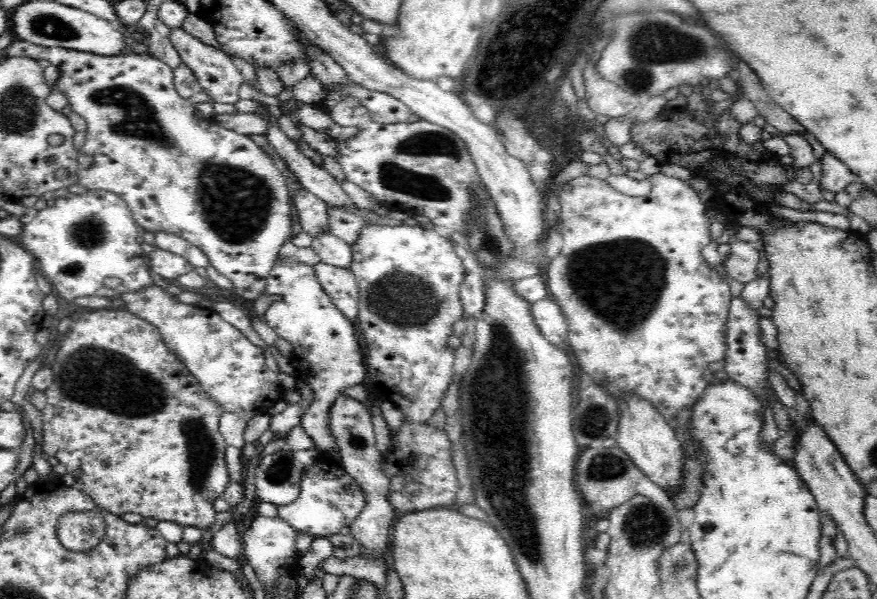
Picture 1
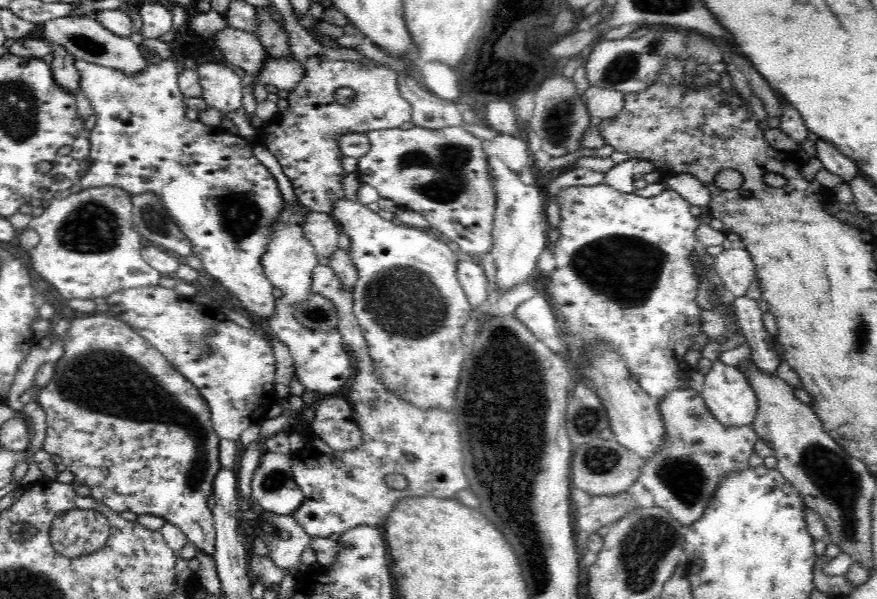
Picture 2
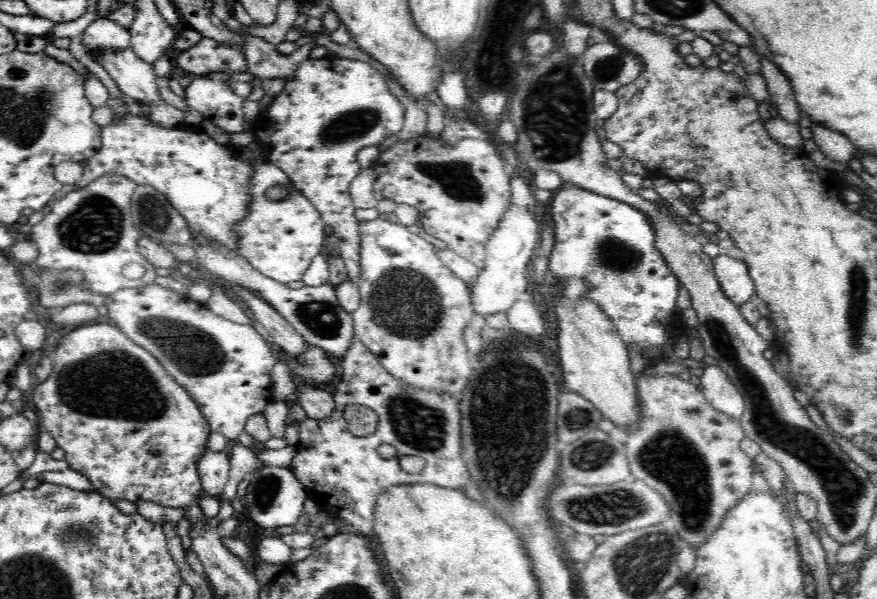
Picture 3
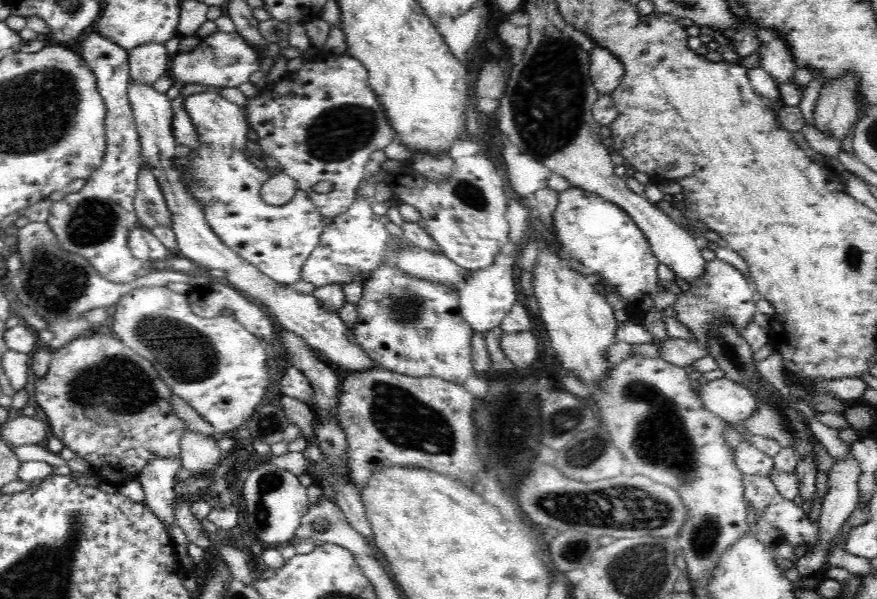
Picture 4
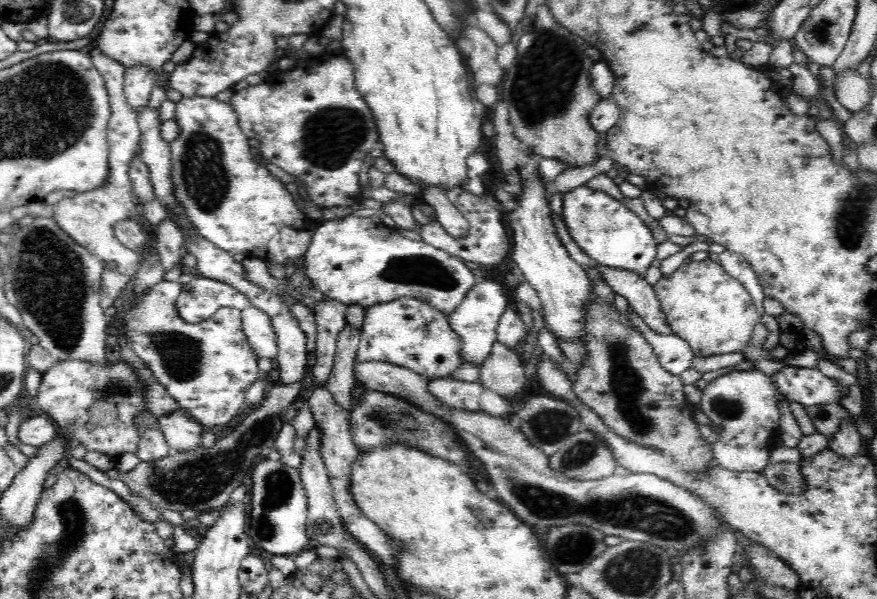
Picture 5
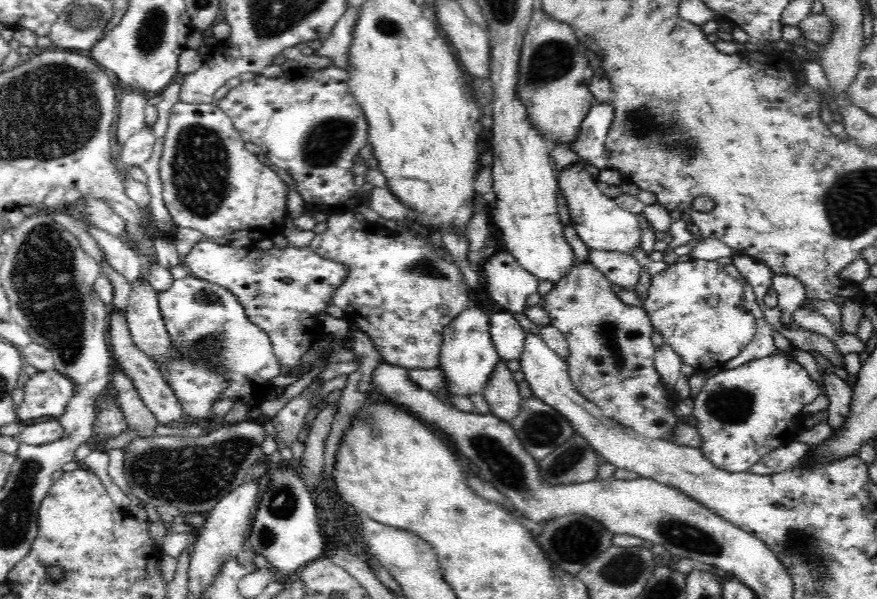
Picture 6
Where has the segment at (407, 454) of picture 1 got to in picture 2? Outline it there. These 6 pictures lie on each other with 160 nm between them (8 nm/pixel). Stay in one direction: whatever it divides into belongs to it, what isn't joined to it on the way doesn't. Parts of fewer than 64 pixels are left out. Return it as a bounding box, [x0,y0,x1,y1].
[291,264,469,537]

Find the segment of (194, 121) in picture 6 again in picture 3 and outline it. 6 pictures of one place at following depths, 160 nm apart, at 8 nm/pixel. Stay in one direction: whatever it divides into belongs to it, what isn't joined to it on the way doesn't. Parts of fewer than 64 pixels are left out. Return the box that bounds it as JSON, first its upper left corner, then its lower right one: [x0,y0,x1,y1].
[185,75,328,284]

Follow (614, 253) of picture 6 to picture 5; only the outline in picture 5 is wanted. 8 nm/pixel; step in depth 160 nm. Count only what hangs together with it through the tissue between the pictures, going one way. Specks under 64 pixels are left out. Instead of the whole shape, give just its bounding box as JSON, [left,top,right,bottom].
[598,266,673,336]

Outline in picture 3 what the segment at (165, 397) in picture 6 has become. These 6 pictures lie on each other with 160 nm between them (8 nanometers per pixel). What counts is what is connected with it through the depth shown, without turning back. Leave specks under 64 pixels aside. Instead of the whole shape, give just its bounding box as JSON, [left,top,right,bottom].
[198,448,230,500]

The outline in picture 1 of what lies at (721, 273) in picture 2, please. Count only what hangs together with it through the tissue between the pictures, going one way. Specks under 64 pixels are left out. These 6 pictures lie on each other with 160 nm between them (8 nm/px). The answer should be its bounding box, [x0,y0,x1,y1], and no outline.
[724,239,759,284]

